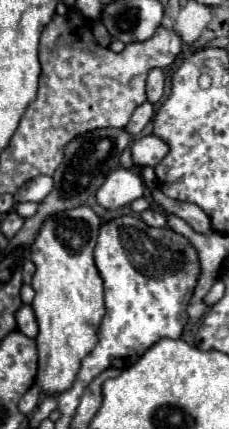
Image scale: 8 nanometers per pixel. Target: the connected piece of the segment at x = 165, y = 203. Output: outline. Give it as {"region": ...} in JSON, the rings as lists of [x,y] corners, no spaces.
{"region":[[[153,190],[153,198],[165,214],[175,214],[175,216],[183,218],[195,232],[199,232],[199,234],[211,234],[213,232],[211,218],[197,204],[187,204],[181,200],[167,198],[161,190]]]}

